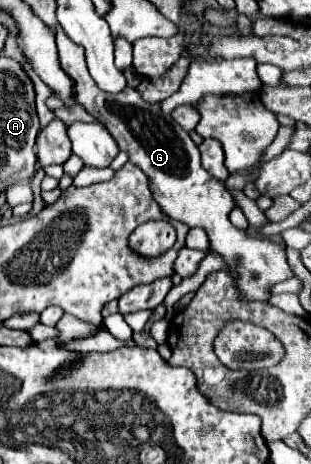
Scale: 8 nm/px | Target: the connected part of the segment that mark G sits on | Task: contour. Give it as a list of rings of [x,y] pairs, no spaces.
[[[56,28],[56,46],[60,68],[64,68],[64,72],[74,82],[74,102],[84,106],[88,114],[104,124],[120,150],[130,156],[130,162],[148,176],[150,192],[166,212],[166,216],[188,226],[204,228],[210,240],[210,248],[224,256],[228,268],[238,270],[240,278],[236,280],[236,284],[244,292],[244,298],[268,300],[268,286],[292,276],[286,262],[286,246],[252,236],[246,230],[238,230],[230,222],[230,208],[236,206],[234,196],[224,188],[220,180],[216,180],[202,168],[198,146],[190,140],[188,132],[172,120],[172,116],[164,114],[160,106],[140,100],[140,94],[130,86],[120,92],[120,96],[108,96],[108,92],[102,92],[84,64],[84,52],[80,52],[80,48],[76,48],[76,44],[72,44],[68,36],[64,36],[62,28]]]

